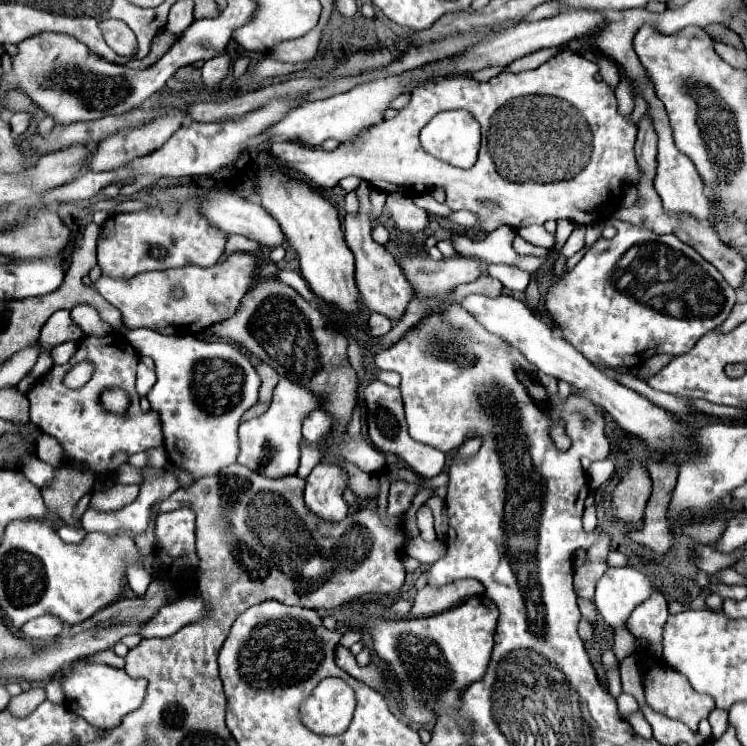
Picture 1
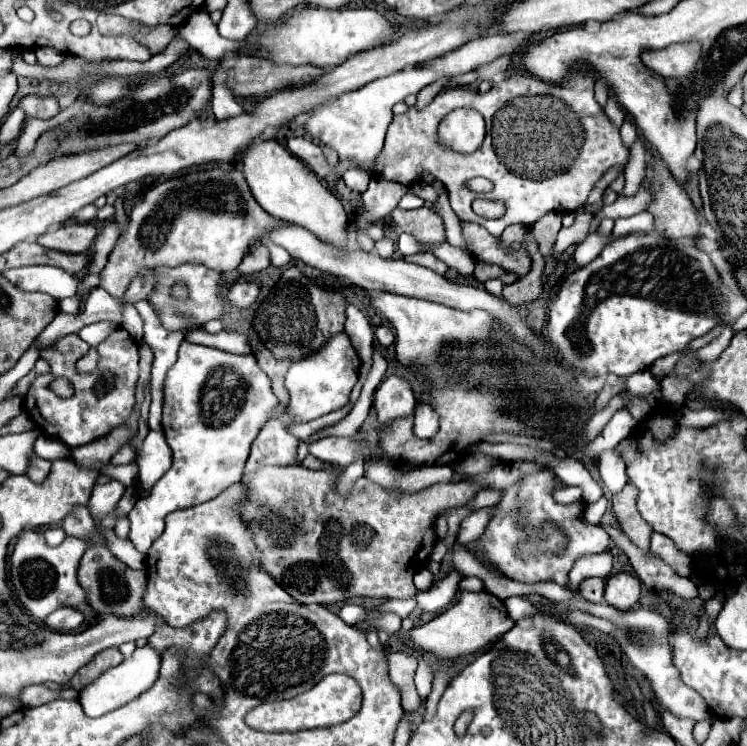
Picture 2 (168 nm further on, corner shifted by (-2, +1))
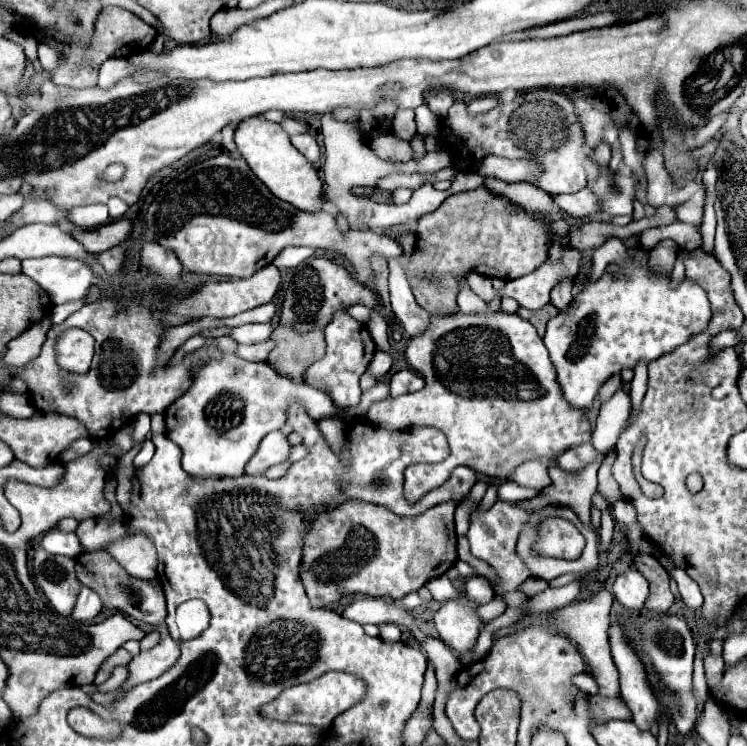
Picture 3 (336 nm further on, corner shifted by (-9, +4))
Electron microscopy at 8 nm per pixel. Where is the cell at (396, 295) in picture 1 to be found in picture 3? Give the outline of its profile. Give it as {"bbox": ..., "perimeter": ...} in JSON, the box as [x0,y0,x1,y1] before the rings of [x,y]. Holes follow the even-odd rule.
{"bbox":[368,312,592,504],"perimeter":[[[486,312],[486,314],[454,314],[432,318],[430,328],[410,340],[408,362],[424,376],[426,386],[420,392],[386,398],[368,408],[368,420],[386,430],[408,430],[412,426],[434,426],[448,436],[450,456],[438,464],[412,464],[406,468],[404,496],[416,504],[424,494],[440,488],[456,466],[470,466],[480,474],[508,480],[516,466],[528,460],[556,460],[568,448],[592,442],[592,428],[584,412],[574,410],[560,392],[556,370],[550,362],[548,348],[536,328],[518,314]]]}

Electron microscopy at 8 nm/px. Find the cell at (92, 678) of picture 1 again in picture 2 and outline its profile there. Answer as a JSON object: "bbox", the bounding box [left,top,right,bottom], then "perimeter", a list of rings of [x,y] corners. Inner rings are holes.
{"bbox":[79,647,161,717],"perimeter":[[[151,647],[135,649],[129,659],[125,659],[121,665],[111,667],[109,671],[101,673],[101,677],[97,677],[97,681],[91,681],[85,689],[79,691],[79,703],[85,711],[85,715],[89,715],[89,717],[105,715],[113,709],[119,709],[121,705],[127,705],[141,693],[149,691],[159,677],[159,665],[161,665],[161,657]]]}

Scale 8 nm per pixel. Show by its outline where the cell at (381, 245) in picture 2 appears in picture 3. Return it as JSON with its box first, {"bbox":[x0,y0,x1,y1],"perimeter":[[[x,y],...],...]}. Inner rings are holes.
{"bbox":[388,258,430,336],"perimeter":[[[398,258],[390,260],[388,268],[390,268],[390,276],[388,276],[390,306],[392,306],[396,320],[404,326],[408,336],[424,334],[424,330],[428,330],[430,314],[422,306],[416,304],[414,294],[406,280],[406,272],[402,268],[402,262]]]}

